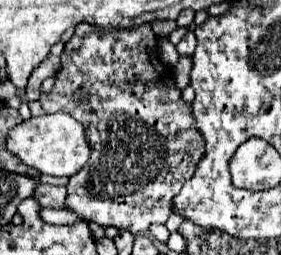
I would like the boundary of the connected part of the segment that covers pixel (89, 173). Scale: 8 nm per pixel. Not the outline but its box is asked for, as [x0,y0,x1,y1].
[39,24,205,236]

